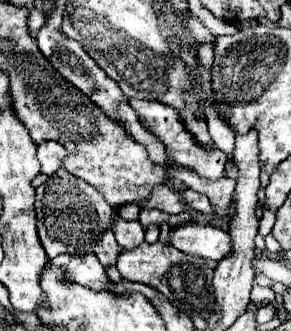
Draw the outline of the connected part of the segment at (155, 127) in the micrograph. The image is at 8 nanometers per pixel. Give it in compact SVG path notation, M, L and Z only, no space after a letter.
M131 98L129 104L137 112L145 130L149 130L153 136L157 136L165 144L165 150L173 158L173 164L195 170L199 176L205 176L205 178L221 178L223 168L225 168L225 160L227 160L225 154L217 148L209 150L209 148L199 146L193 140L193 136L183 128L183 122L181 122L179 112L175 108L169 108L167 104L157 104L157 100L137 100L137 98Z

